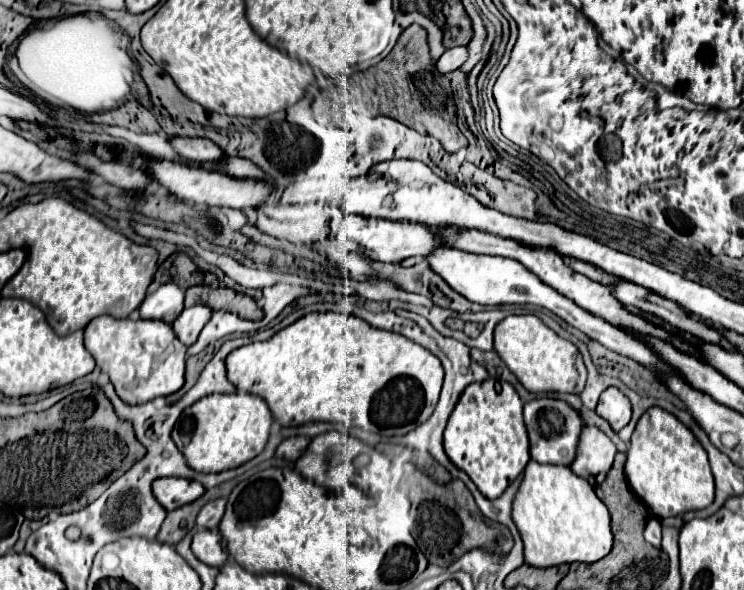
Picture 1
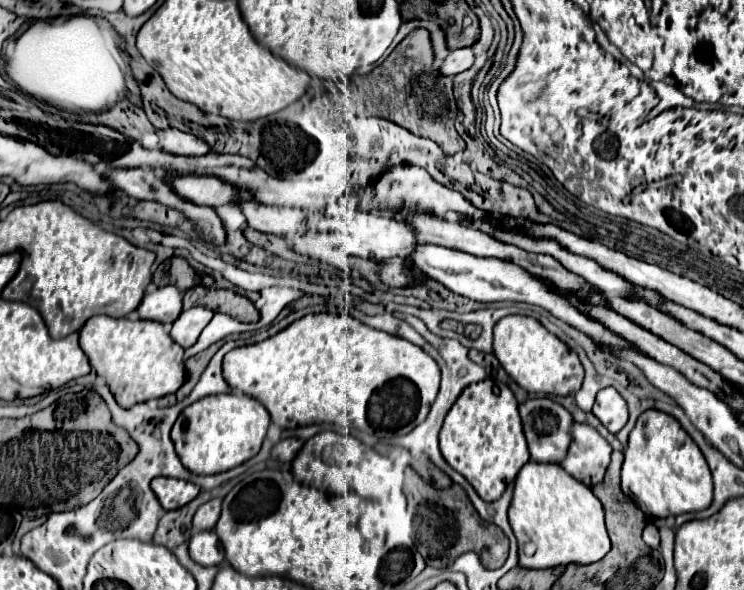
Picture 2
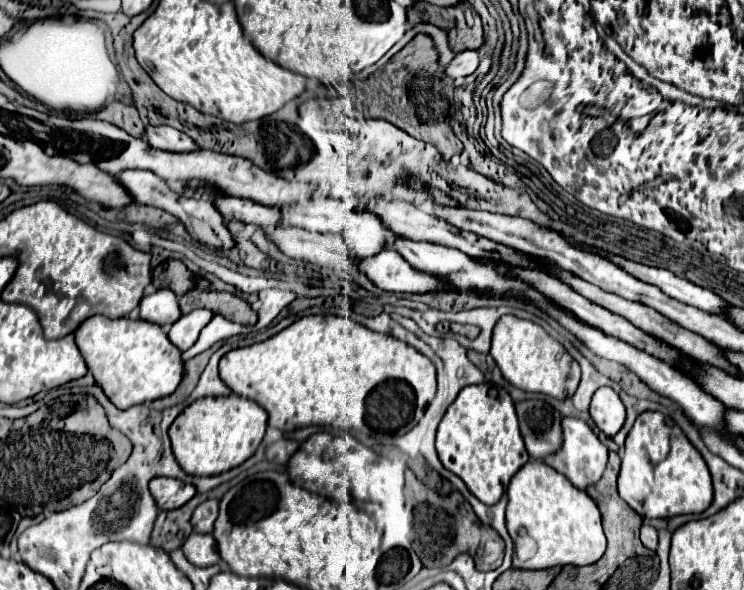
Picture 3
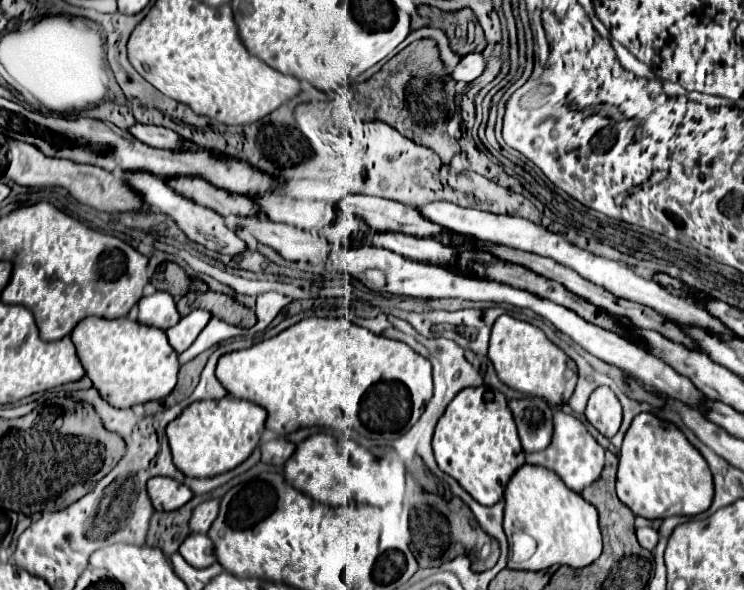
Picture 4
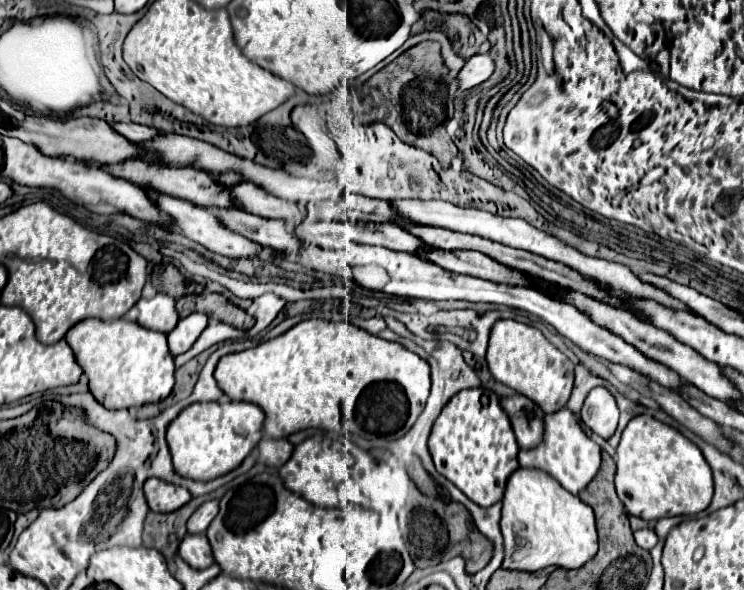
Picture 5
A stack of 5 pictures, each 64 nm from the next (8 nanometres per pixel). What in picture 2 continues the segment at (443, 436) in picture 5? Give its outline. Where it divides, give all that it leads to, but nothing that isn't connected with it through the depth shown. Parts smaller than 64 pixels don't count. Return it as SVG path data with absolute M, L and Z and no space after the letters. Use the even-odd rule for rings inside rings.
M492 378L470 384L450 408L440 430L440 452L446 462L466 476L482 500L494 502L514 482L520 468L530 460L526 436L520 422L518 400L512 390Z

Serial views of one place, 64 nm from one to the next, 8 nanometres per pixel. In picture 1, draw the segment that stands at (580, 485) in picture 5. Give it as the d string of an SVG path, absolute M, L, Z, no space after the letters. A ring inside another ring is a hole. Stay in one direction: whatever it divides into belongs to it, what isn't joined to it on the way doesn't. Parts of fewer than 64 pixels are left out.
M586 426L580 436L578 456L570 464L570 468L578 476L586 478L592 486L598 486L604 482L608 470L612 468L616 452L616 446L600 428Z

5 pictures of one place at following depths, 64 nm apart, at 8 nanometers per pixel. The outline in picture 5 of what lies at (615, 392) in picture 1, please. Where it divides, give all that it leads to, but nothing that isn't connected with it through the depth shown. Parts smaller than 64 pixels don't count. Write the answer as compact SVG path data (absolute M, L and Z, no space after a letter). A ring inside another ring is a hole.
M598 386L588 394L580 416L592 432L608 440L616 432L618 418L620 418L616 398L610 394L608 388Z

